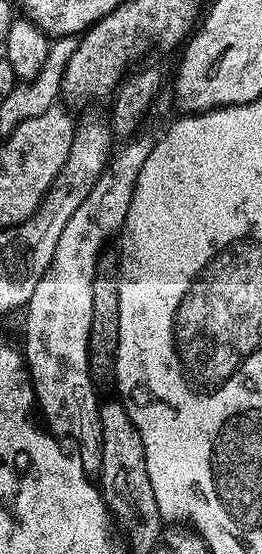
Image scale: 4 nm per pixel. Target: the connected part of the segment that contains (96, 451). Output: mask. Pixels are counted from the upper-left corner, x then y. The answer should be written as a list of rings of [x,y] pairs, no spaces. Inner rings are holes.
[[[137,135],[111,153],[103,174],[94,182],[94,190],[86,194],[82,206],[74,210],[70,222],[58,238],[54,258],[44,277],[34,286],[24,316],[22,355],[36,394],[36,404],[48,419],[47,427],[61,442],[73,444],[74,455],[89,474],[100,471],[102,462],[102,428],[100,405],[96,400],[94,377],[88,367],[88,339],[94,306],[94,274],[108,239],[123,229],[130,208],[130,198],[138,174],[150,158],[153,137]]]

